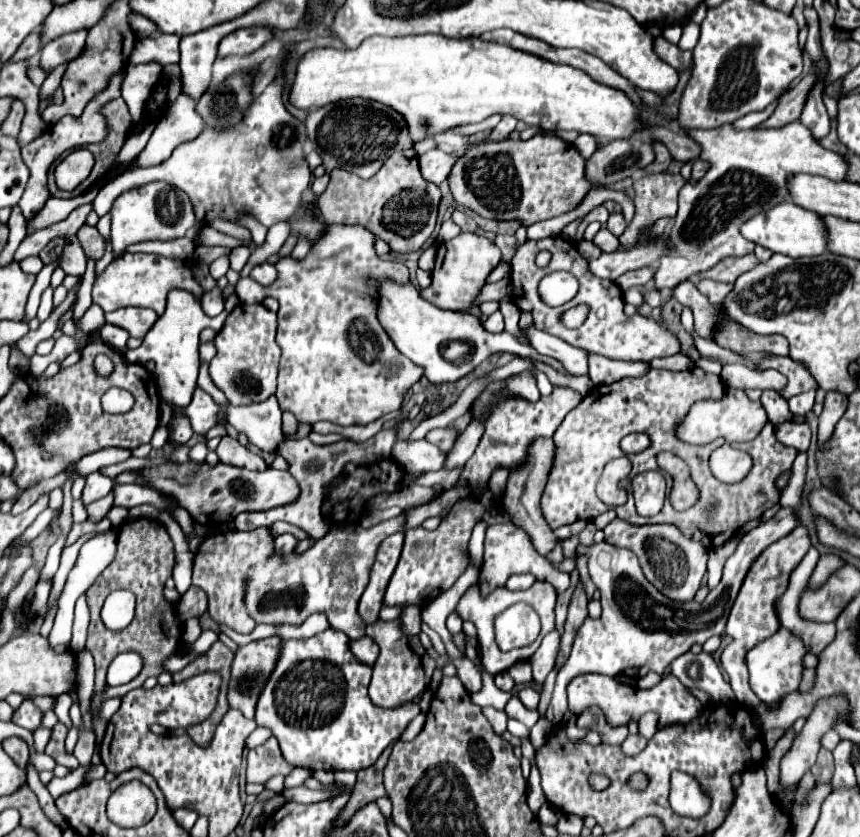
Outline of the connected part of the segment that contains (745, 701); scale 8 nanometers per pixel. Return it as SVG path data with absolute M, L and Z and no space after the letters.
M795 527L789 535L779 539L777 543L769 545L761 553L761 557L757 557L757 561L753 563L753 569L749 569L749 573L743 581L743 587L737 595L737 601L735 601L731 613L729 613L725 635L731 637L731 643L721 653L721 667L729 675L729 685L733 687L733 693L735 693L735 697L741 705L747 705L747 707L759 705L759 701L757 701L755 693L751 691L749 684L749 671L747 665L745 665L745 655L757 643L765 641L767 637L771 637L781 627L775 603L787 591L789 577L791 577L793 569L801 563L801 559L807 555L809 547L811 547L811 541L809 541L805 527Z

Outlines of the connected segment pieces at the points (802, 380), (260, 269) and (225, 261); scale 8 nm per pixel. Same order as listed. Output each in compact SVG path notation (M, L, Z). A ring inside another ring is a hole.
M767 355L759 361L759 371L767 371L767 369L775 369L779 373L783 373L787 377L787 385L785 389L777 391L783 399L791 399L793 395L805 393L809 389L817 389L819 385L813 381L813 377L809 377L809 373L805 373L805 369L791 361L789 357L777 357L777 355Z
M263 263L263 265L257 265L251 271L251 277L261 285L271 285L277 279L277 269L273 265L269 265L269 263Z
M219 257L219 259L215 259L211 265L209 265L209 273L211 273L211 277L217 281L217 279L221 279L225 273L227 273L227 269L229 269L229 257Z

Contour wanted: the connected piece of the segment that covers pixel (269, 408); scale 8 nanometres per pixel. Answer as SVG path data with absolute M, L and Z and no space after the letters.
M271 395L267 401L263 403L255 403L255 405L227 405L227 423L241 429L243 433L247 433L249 441L259 447L263 453L273 453L277 449L277 445L283 439L283 431L281 431L281 407L277 403L277 397Z

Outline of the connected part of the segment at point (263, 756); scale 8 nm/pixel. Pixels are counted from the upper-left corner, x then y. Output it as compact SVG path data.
M267 739L265 745L251 749L247 753L247 783L249 781L267 781L275 775L287 776L293 771L293 765L283 761L277 739Z

